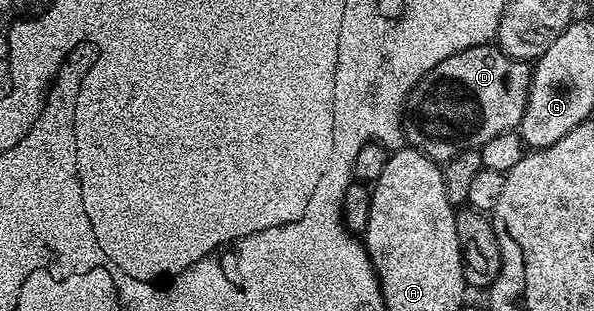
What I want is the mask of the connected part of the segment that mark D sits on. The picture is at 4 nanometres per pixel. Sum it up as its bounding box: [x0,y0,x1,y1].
[405,43,532,165]

